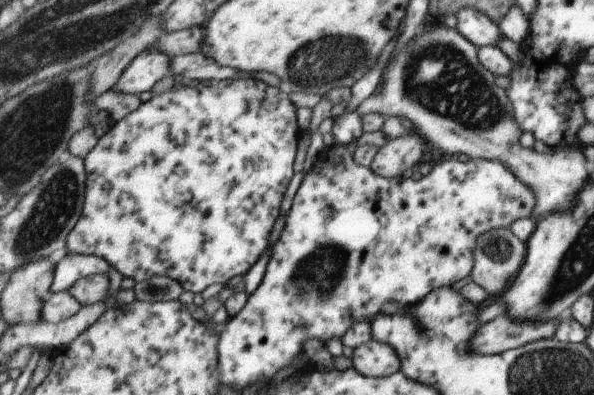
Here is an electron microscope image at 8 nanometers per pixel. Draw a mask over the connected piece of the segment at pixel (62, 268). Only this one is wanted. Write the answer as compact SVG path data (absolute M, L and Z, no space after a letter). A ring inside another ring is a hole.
M62 254L57 258L55 269L55 283L52 292L63 293L70 291L80 279L93 274L109 275L111 263L97 255Z

